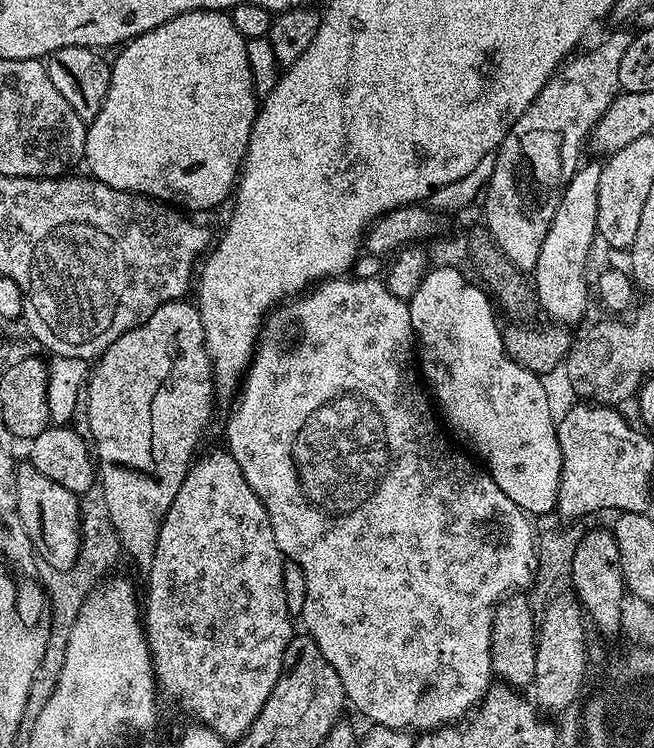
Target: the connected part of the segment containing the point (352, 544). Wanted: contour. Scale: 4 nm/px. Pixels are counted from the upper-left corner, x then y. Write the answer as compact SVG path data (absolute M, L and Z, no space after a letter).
M352 278L325 280L315 285L314 290L309 290L289 299L268 313L260 329L260 338L256 342L256 350L252 353L252 363L249 364L248 371L245 372L244 379L238 389L238 395L235 397L235 400L237 399L236 409L233 410L232 417L228 420L228 444L226 444L226 448L227 451L231 452L234 462L238 462L246 482L250 482L250 490L254 490L254 494L258 494L262 506L266 506L266 514L270 514L270 526L274 530L274 542L278 542L278 550L291 563L302 566L302 574L306 574L306 606L302 617L303 631L314 638L314 642L318 646L318 650L322 650L326 662L330 662L330 666L334 666L338 678L342 678L347 703L351 707L353 704L366 719L372 720L368 722L382 728L435 730L463 721L475 709L476 705L483 700L484 695L487 694L490 685L493 683L494 673L492 670L490 642L492 641L492 623L496 617L496 605L501 600L513 595L517 590L528 590L533 587L538 571L538 553L536 550L538 536L534 531L534 524L531 524L533 521L530 519L529 513L523 512L517 504L510 502L510 498L506 498L506 494L502 494L502 490L498 490L498 482L494 482L494 478L487 470L481 467L475 459L465 455L463 451L460 451L461 453L455 452L448 445L449 437L447 435L444 437L440 433L441 425L438 423L433 401L430 399L429 393L426 391L425 385L414 367L414 337L408 301L395 296L388 289L388 285L383 279L348 279Z

